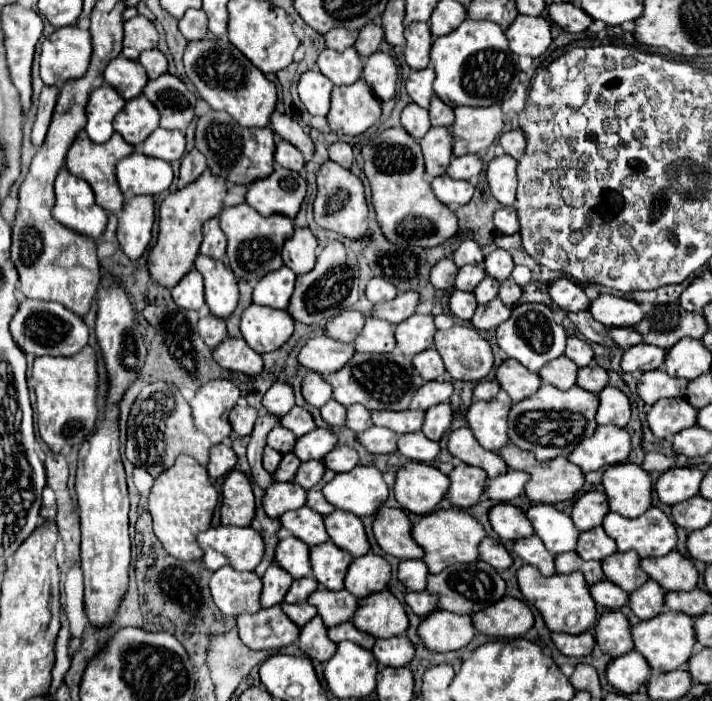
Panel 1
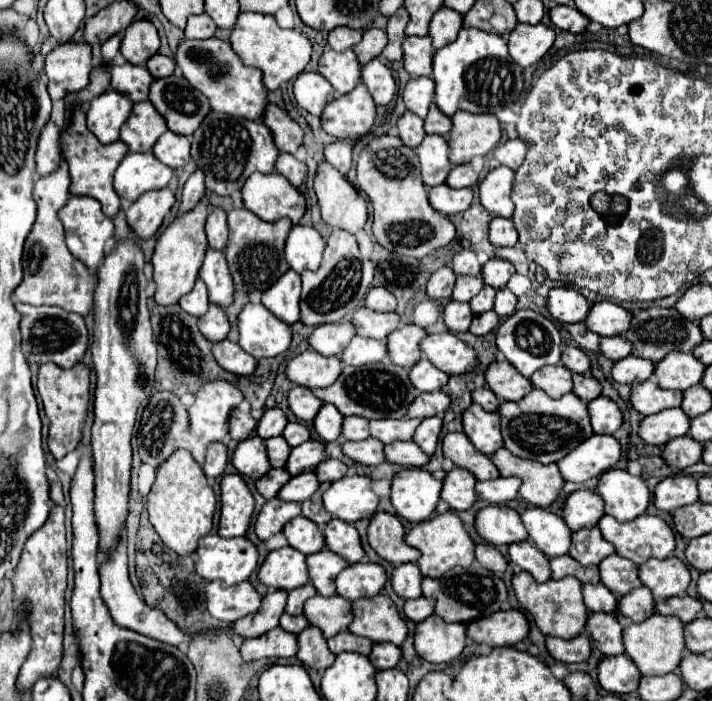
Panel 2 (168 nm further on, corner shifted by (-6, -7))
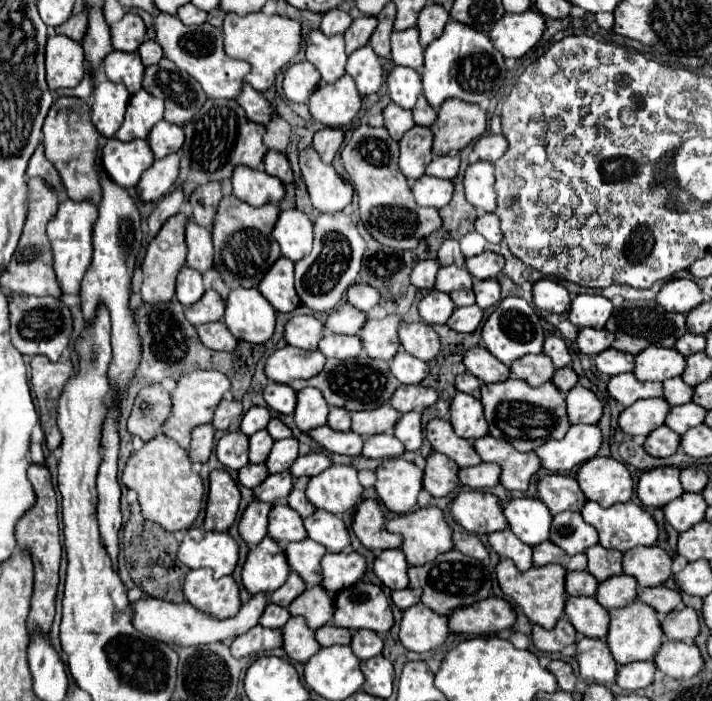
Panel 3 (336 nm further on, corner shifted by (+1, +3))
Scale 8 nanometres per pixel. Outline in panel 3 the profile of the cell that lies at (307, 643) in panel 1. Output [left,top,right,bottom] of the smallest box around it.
[282,616,320,664]

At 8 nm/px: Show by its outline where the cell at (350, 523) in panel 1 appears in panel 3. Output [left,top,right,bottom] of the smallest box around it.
[304,510,350,552]

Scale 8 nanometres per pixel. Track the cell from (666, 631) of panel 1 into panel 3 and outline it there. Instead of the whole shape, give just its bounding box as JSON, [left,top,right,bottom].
[606,600,662,664]

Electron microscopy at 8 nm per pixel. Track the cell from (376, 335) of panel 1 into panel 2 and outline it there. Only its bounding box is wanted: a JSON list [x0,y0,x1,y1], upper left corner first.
[341,336,387,366]

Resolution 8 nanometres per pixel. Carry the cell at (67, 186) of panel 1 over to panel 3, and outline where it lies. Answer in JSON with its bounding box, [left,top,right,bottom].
[48,200,98,294]

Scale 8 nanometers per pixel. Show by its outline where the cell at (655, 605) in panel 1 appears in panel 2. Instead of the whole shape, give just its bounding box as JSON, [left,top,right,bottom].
[619,586,655,622]

